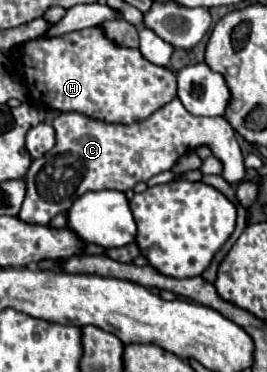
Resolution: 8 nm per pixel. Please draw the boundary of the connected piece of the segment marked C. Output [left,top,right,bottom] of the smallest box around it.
[17,96,247,224]

